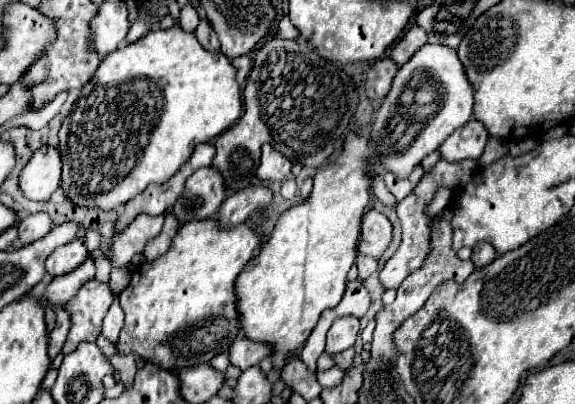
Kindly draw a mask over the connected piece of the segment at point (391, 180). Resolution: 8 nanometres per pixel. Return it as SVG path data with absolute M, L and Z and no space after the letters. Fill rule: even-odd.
M416 165L414 171L410 173L410 177L402 177L402 179L396 177L394 173L386 173L386 175L384 175L384 183L386 183L388 191L390 191L396 199L404 199L404 197L410 193L410 189L414 189L418 177L422 177L422 165Z

